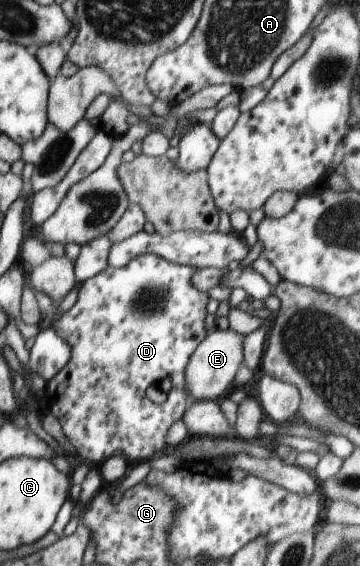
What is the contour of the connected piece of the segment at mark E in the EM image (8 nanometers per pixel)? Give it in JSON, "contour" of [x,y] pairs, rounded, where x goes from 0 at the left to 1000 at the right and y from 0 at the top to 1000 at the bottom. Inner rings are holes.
{"contour":[[[644,581],[586,583],[581,595],[547,613],[544,624],[525,633],[517,654],[519,678],[525,680],[528,708],[608,707],[611,698],[639,684],[661,648],[678,641],[675,604],[681,595],[661,592]]]}

